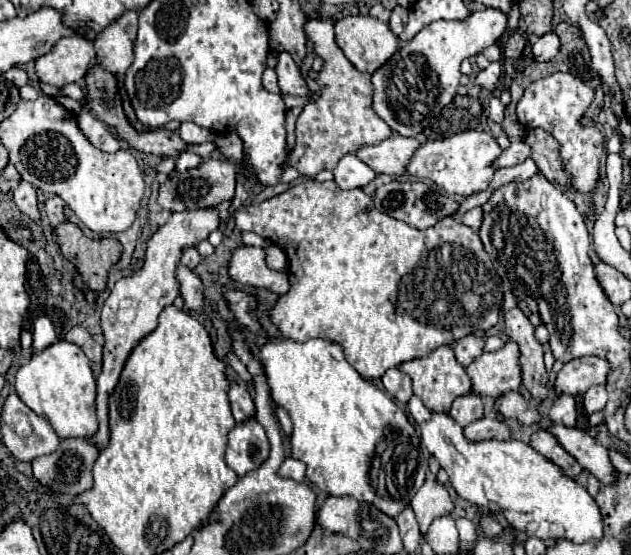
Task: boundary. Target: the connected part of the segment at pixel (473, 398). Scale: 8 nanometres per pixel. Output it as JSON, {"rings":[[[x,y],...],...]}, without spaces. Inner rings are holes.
{"rings":[[[467,393],[467,395],[461,395],[453,401],[451,405],[451,411],[449,415],[461,425],[461,427],[467,427],[469,423],[477,421],[483,417],[483,401],[477,393]]]}

